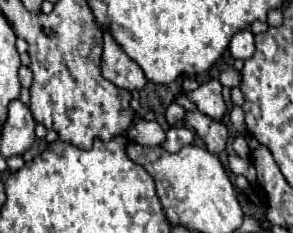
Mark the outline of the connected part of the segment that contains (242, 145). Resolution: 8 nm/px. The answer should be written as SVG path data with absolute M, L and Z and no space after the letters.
M238 135L234 138L233 149L235 153L241 158L249 158L251 149L249 148L246 138L242 135Z

